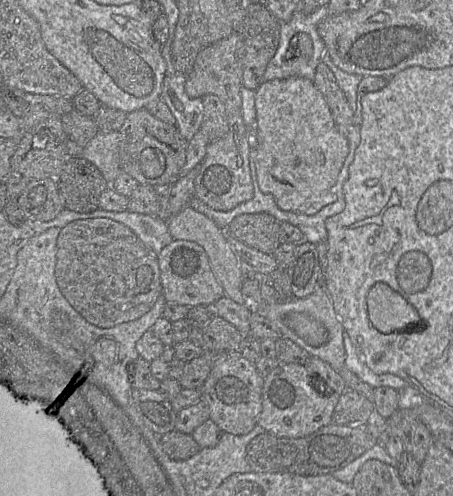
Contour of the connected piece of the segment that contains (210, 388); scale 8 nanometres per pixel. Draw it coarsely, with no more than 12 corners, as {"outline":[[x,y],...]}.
{"outline":[[240,351],[210,353],[201,399],[221,432],[249,433],[264,378]]}

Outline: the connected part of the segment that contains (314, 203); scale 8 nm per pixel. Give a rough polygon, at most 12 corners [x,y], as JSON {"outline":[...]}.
{"outline":[[315,84],[255,90],[255,169],[281,210],[336,202],[349,153]]}

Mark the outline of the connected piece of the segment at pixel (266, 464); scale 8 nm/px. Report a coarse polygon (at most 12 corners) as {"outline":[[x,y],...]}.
{"outline":[[371,423],[248,443],[254,472],[317,476],[378,443]]}

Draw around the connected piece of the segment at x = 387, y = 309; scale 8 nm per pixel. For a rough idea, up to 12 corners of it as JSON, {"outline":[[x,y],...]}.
{"outline":[[383,282],[367,297],[367,313],[383,334],[419,321],[414,306]]}

